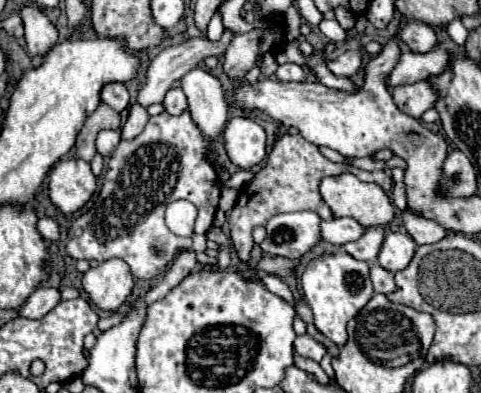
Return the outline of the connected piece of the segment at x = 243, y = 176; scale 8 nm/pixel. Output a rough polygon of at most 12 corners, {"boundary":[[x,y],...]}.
{"boundary":[[236,171],[224,187],[242,189],[252,181],[252,171]]}

